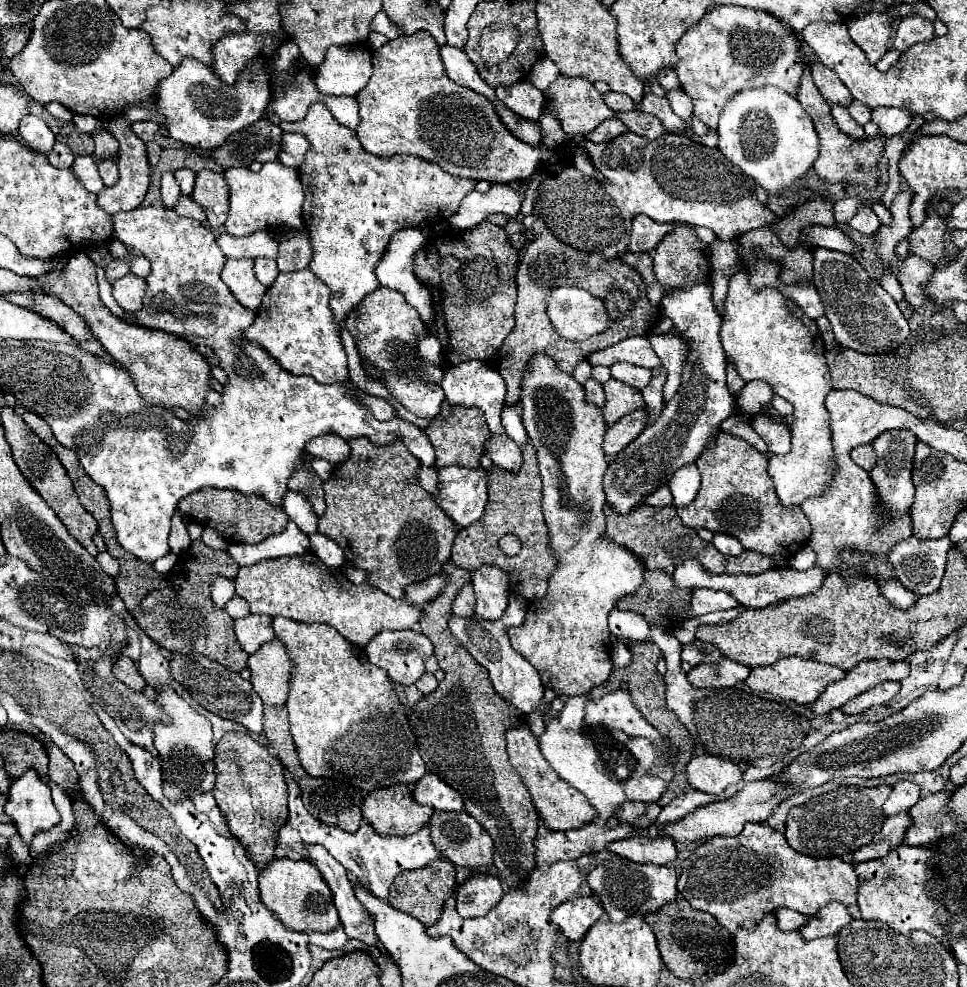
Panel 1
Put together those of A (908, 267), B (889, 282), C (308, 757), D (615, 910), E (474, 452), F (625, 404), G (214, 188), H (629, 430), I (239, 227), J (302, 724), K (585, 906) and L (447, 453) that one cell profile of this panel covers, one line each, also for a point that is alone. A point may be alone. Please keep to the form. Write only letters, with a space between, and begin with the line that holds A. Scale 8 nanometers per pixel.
A
B
C J
D
E L
F
G
H
I
K

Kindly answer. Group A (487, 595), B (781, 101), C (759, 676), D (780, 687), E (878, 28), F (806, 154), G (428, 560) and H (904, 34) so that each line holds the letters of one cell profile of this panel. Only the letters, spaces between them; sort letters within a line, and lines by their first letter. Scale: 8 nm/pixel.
A
B F
C D
E
G
H

